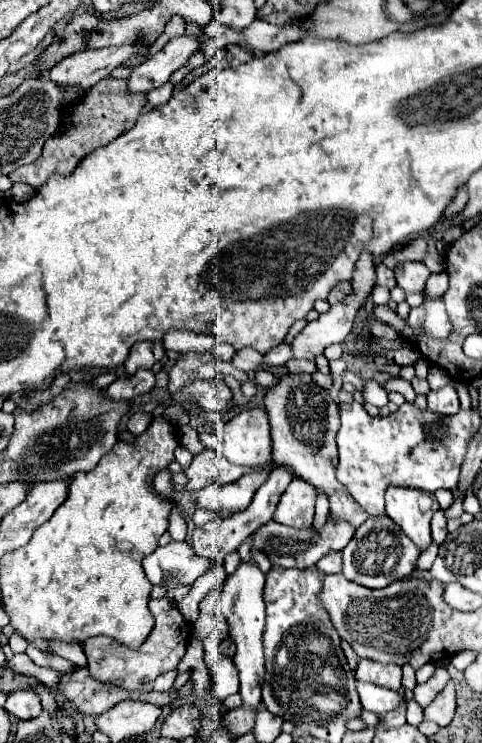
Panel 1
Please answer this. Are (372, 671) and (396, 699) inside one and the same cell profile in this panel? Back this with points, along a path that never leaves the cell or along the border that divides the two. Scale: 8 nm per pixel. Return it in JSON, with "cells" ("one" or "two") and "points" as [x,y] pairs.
{"cells":"two","points":[[357,681],[370,682],[371,684],[381,686],[381,688],[388,688],[389,690],[398,691]]}

